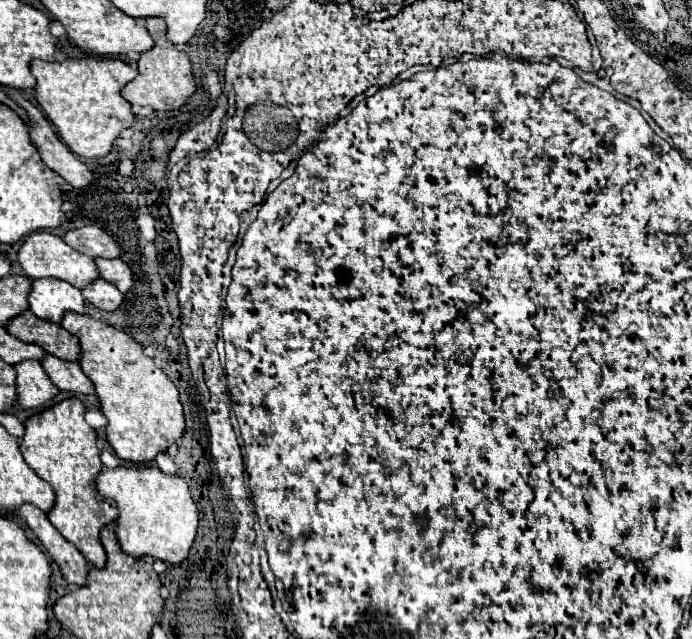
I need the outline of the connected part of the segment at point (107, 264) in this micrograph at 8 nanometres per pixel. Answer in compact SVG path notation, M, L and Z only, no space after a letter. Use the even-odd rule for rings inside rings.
M96 259L96 265L100 269L100 275L114 283L122 293L128 293L132 287L132 269L122 259Z

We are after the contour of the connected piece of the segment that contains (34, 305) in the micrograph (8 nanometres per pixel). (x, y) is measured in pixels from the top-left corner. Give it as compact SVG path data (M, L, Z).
M34 279L32 291L28 297L30 311L46 321L58 323L68 311L88 313L82 291L56 279Z

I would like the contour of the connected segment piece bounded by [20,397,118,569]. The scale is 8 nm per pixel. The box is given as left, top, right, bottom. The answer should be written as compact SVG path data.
M66 399L26 421L26 435L20 443L26 463L50 483L56 491L56 505L48 513L52 525L74 543L88 563L102 569L106 565L106 551L100 543L100 529L116 525L116 505L106 501L96 491L96 475L102 471L100 451L96 445L96 431L84 421L86 407L80 399Z

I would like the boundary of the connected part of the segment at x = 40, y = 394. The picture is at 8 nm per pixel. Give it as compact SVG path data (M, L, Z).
M24 361L14 365L18 379L18 403L28 409L40 409L58 395L58 387L50 383L50 377L42 371L42 365L36 361Z

